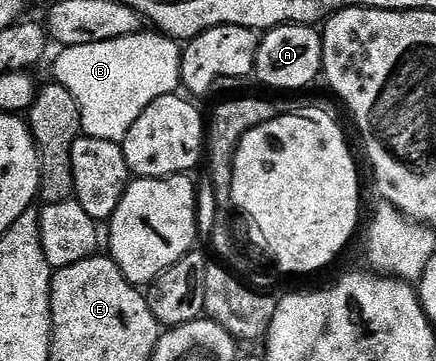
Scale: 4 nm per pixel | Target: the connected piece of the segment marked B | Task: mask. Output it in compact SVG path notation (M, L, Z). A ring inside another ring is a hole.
M156 32L132 34L110 42L67 46L60 51L53 70L56 81L67 87L79 104L81 129L90 138L122 143L135 120L155 100L181 86L181 51L178 43ZM128 62L154 62L157 79L129 90Z

